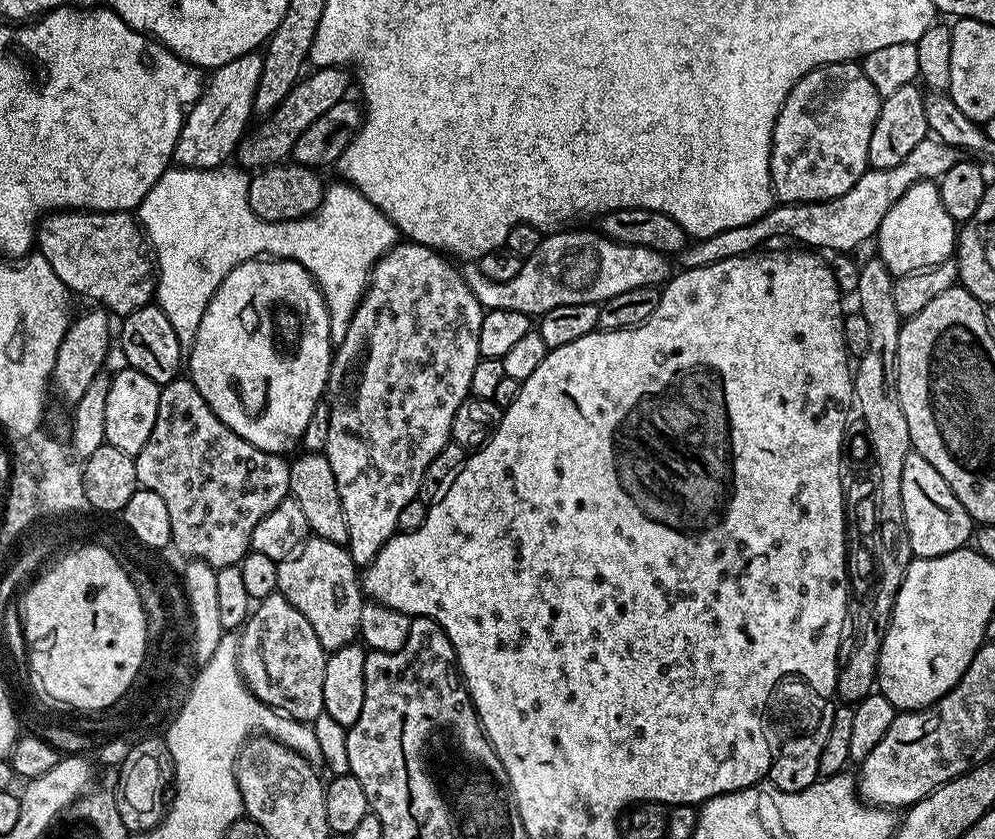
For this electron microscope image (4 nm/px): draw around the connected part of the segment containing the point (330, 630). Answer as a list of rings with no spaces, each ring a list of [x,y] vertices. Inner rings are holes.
[[[321,536],[308,538],[298,551],[277,563],[276,592],[294,606],[314,626],[318,642],[325,653],[331,654],[353,643],[360,635],[360,619],[366,603],[362,591],[362,576],[350,558],[347,547],[324,540]]]

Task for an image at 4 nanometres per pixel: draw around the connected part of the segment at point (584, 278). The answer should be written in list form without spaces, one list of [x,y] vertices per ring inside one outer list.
[[[599,230],[556,232],[545,235],[534,254],[523,257],[524,265],[510,282],[490,282],[479,267],[468,266],[462,275],[478,302],[486,310],[518,310],[533,318],[544,316],[554,306],[603,304],[626,290],[660,286],[669,279],[669,257],[646,246],[619,244]]]

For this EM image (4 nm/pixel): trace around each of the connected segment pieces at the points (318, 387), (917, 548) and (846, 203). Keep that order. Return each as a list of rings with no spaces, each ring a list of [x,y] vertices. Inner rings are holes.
[[[257,258],[247,260],[245,264],[239,264],[218,286],[218,290],[212,296],[208,307],[204,310],[204,317],[200,324],[195,325],[196,341],[192,344],[192,353],[186,356],[186,372],[192,385],[202,394],[202,398],[212,408],[212,413],[225,424],[234,434],[246,438],[254,446],[258,446],[267,452],[277,454],[287,453],[287,448],[292,448],[301,443],[303,431],[310,420],[315,407],[318,406],[328,387],[328,371],[332,365],[334,345],[330,338],[330,318],[328,308],[324,305],[324,295],[316,287],[312,275],[298,262],[293,260],[277,260],[275,258]]]
[[[909,452],[902,466],[902,510],[906,510],[904,525],[910,534],[913,557],[941,556],[965,547],[973,539],[974,521],[972,516],[958,502],[954,490],[946,486],[946,478],[922,458],[922,454]]]
[[[929,138],[918,142],[902,162],[893,168],[869,167],[868,171],[842,194],[833,200],[819,200],[809,204],[785,204],[777,203],[762,218],[750,222],[746,226],[734,226],[734,230],[722,230],[722,234],[714,234],[705,240],[696,240],[689,243],[684,251],[679,253],[679,267],[701,268],[710,266],[714,262],[722,262],[726,258],[746,256],[755,253],[761,247],[763,240],[771,236],[793,236],[797,245],[808,250],[827,250],[828,252],[855,253],[859,244],[864,244],[875,237],[876,232],[882,226],[882,218],[914,186],[923,180],[935,181],[950,166],[954,166],[958,159],[957,149],[944,144],[941,140]],[[824,248],[824,249],[820,249]]]

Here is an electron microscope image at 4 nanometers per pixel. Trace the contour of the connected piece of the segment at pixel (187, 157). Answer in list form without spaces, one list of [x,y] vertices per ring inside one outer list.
[[[259,51],[247,52],[234,58],[234,62],[226,62],[207,77],[204,90],[187,111],[184,125],[176,140],[172,161],[177,167],[214,169],[225,165],[233,157],[254,114],[253,97],[258,78],[262,78],[263,61],[263,55]]]

